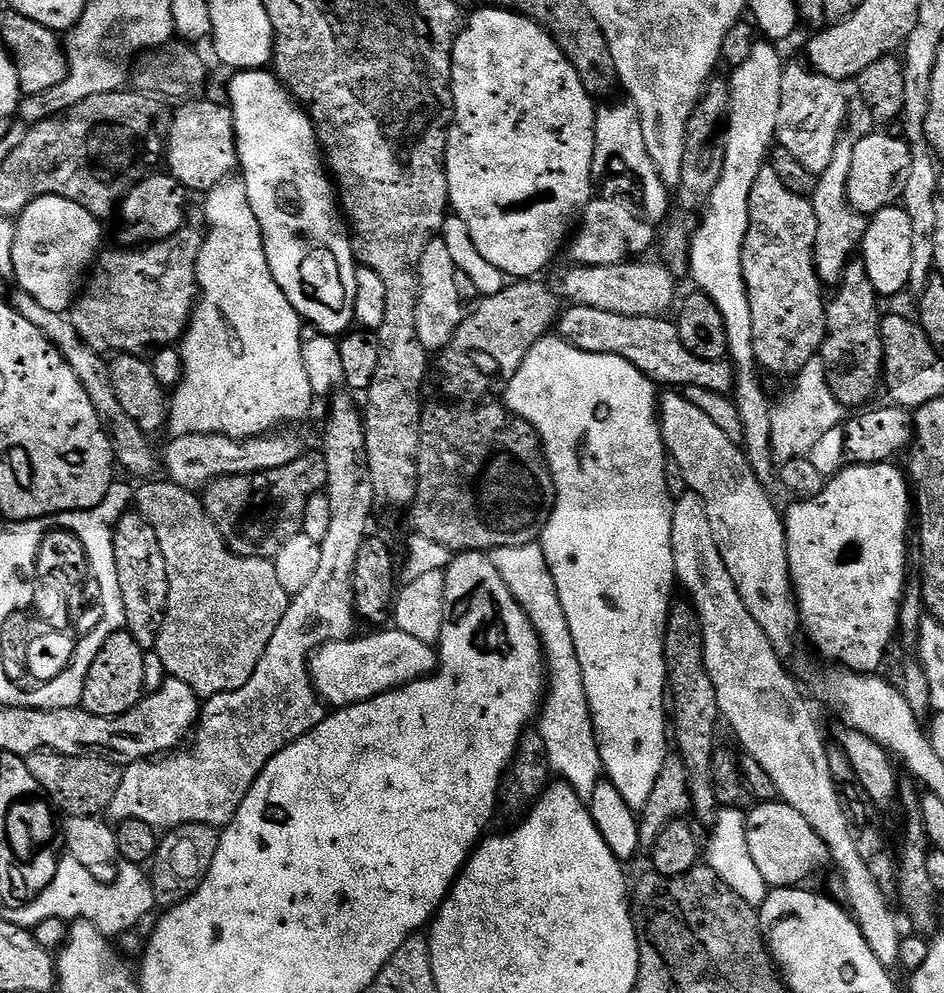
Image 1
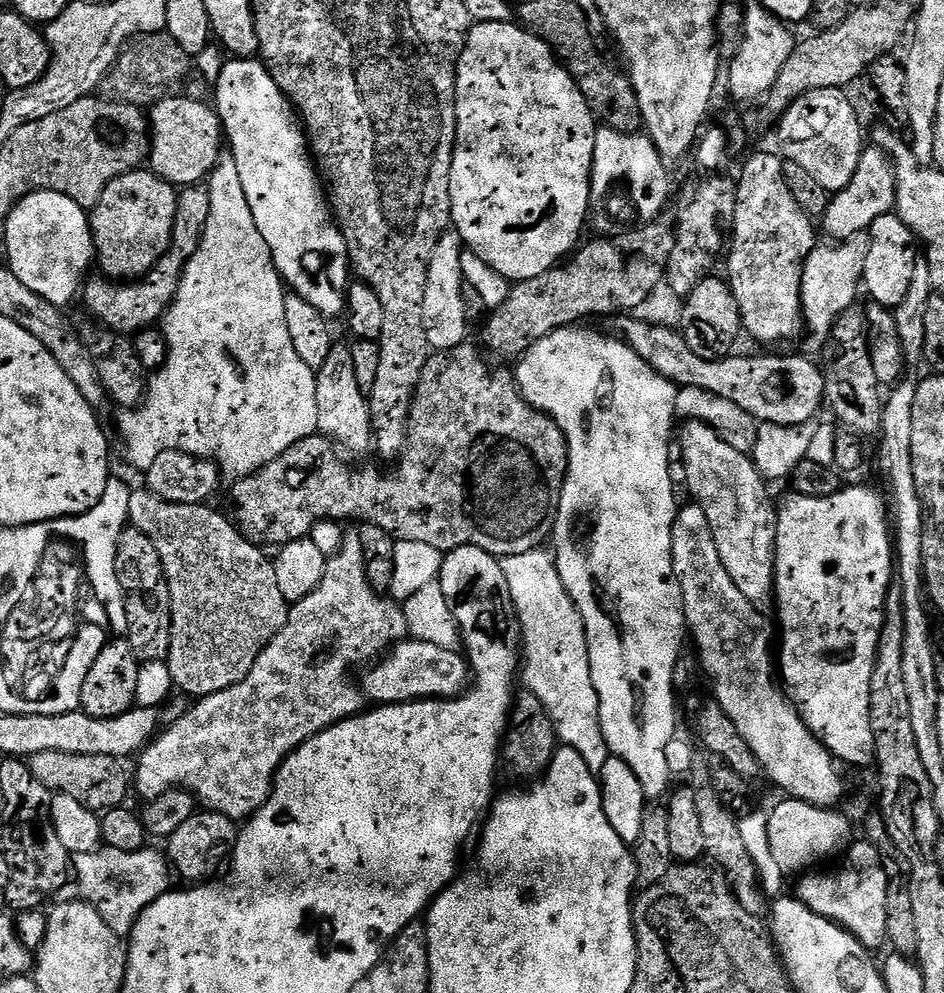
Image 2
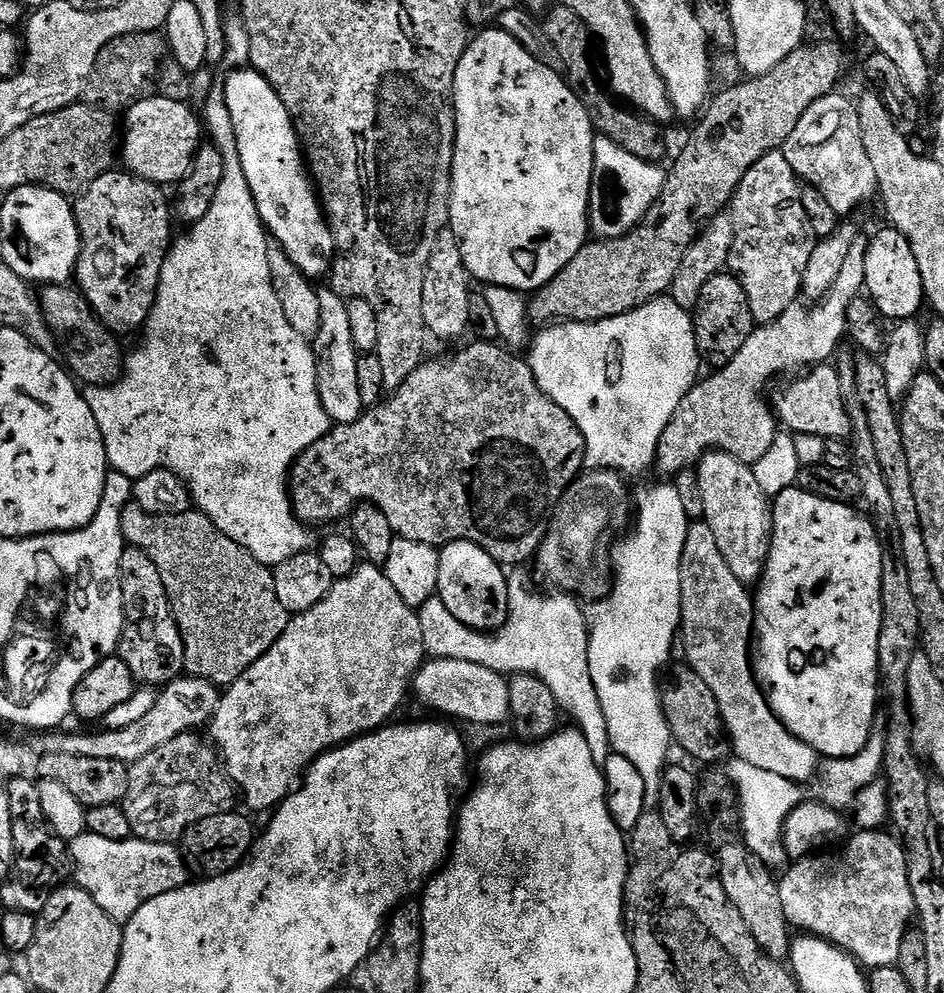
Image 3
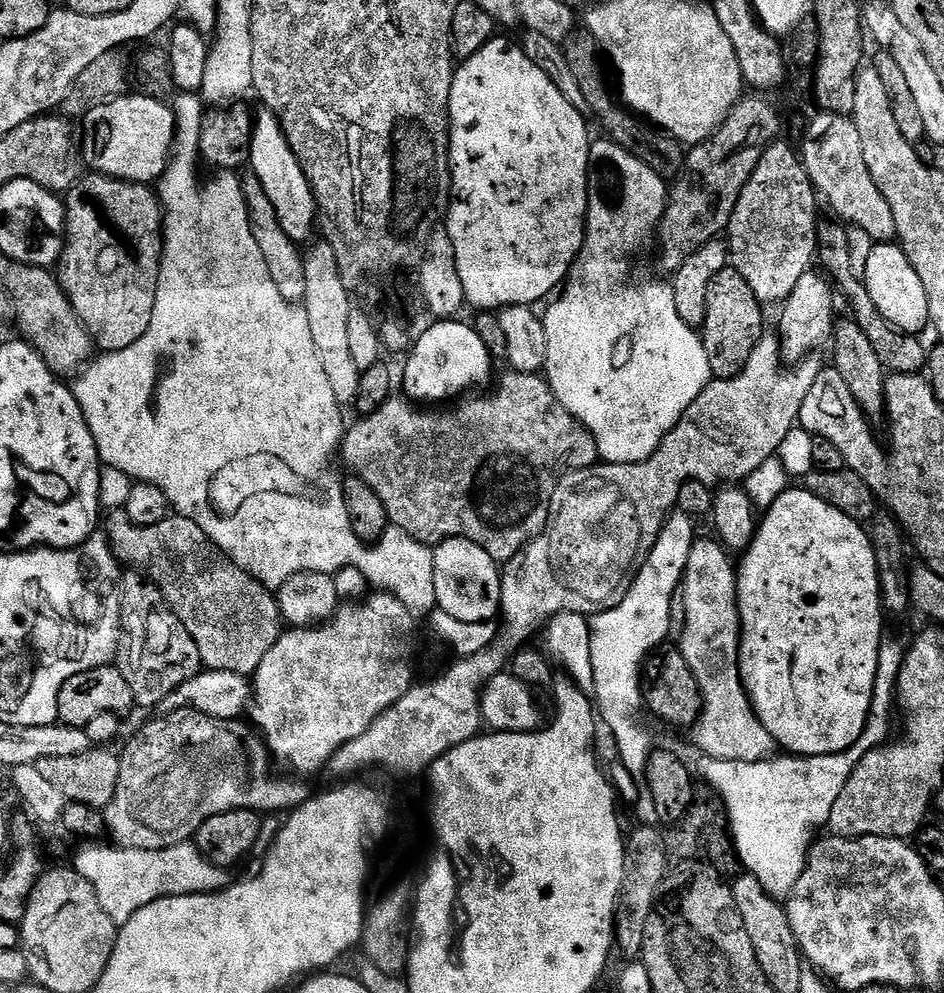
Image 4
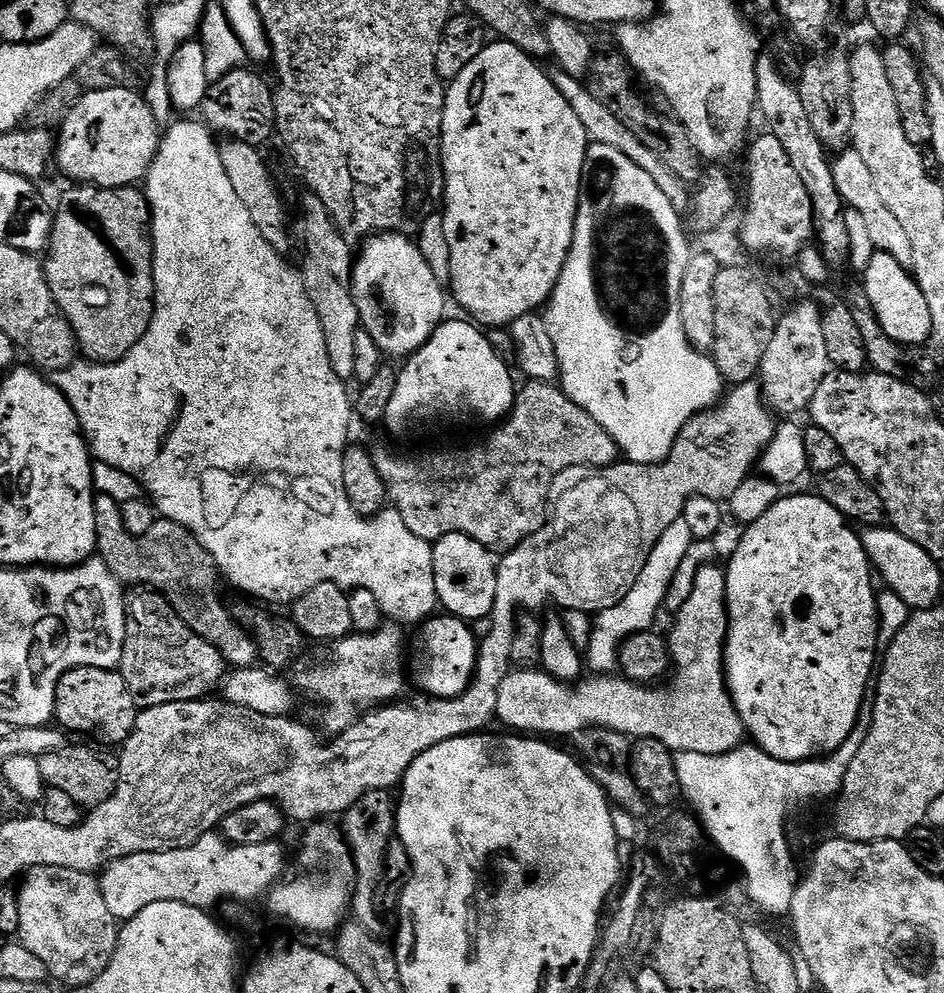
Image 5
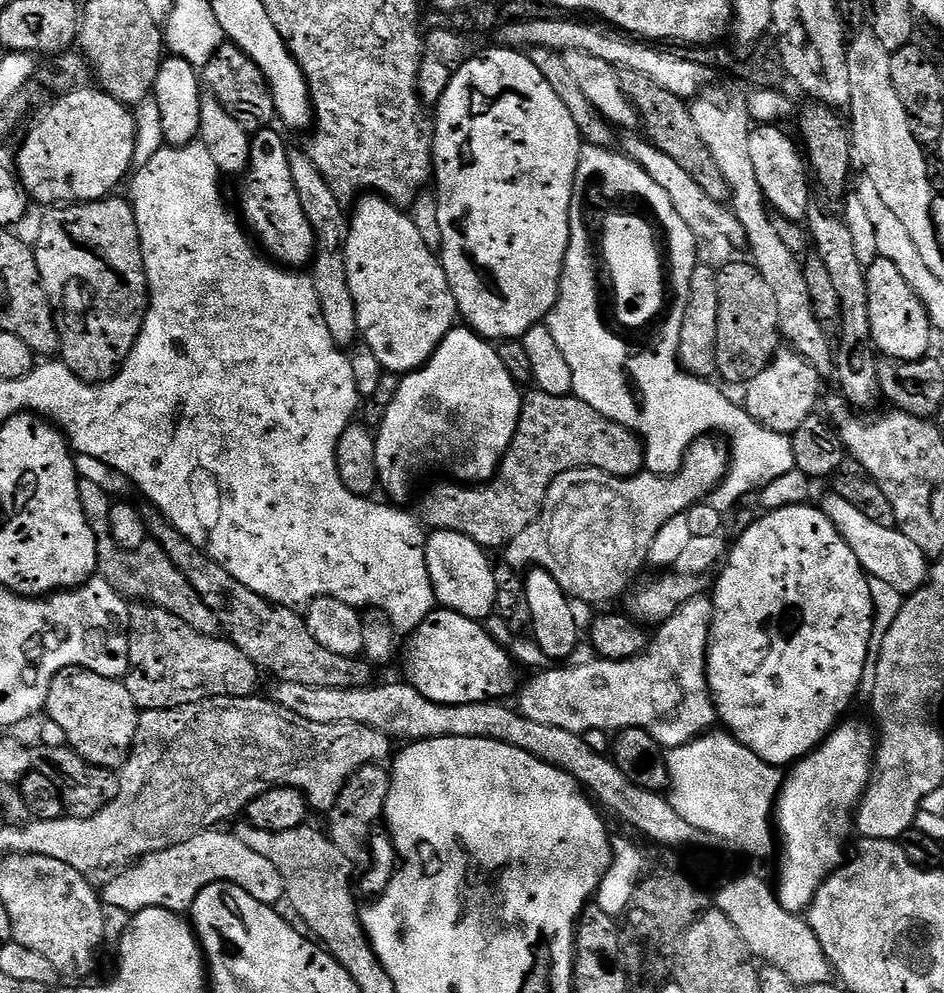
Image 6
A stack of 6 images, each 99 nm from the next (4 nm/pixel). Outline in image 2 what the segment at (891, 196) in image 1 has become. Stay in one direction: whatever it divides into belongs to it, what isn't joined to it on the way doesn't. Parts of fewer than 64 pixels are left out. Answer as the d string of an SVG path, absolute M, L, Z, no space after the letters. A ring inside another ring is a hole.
M875 146L865 147L862 158L858 162L858 170L854 170L854 178L850 178L850 186L835 193L829 199L828 209L822 218L824 228L833 241L849 240L854 234L868 232L878 218L889 215L896 207L896 168L890 157Z

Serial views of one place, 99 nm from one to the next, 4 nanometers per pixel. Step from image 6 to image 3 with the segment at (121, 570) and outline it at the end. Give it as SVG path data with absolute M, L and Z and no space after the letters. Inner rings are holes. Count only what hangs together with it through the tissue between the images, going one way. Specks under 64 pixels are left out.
M129 502L122 510L125 545L146 550L162 574L172 616L184 636L184 672L217 686L232 684L286 630L290 614L278 602L273 569L260 564L234 538L226 538L198 510L182 514L146 514Z

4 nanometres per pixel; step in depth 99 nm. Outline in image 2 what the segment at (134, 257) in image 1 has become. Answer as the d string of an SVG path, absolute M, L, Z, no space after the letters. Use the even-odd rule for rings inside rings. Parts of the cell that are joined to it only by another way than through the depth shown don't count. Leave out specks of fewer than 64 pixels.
M188 186L179 193L176 202L176 225L172 244L162 254L162 258L140 280L135 282L117 282L107 278L89 279L82 288L84 304L97 316L95 319L109 332L135 334L143 328L151 328L163 321L176 291L188 260L196 253L206 222L210 218L210 194L207 187Z

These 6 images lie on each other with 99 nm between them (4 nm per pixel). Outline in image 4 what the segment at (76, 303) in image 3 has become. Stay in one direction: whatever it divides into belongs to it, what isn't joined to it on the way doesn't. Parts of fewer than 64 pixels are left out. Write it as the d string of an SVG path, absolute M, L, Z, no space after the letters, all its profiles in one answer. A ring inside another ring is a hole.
M15 262L7 266L9 268L4 272L2 284L14 301L14 321L20 327L19 335L32 345L33 350L43 358L57 378L79 376L85 365L93 359L94 345L91 334L78 318L59 279L47 268L35 268Z

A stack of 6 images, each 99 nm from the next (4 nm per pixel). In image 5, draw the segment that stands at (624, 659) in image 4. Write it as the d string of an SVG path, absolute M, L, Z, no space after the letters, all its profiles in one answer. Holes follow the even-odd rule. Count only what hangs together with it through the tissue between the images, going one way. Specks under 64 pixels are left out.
M683 518L674 522L674 526L670 526L670 530L666 530L666 534L662 534L662 538L654 546L634 590L630 590L630 594L626 594L626 598L618 602L618 606L605 612L595 613L592 621L592 637L586 649L586 664L593 673L615 673L619 665L619 652L623 641L655 625L656 615L661 614L664 607L670 582L673 581L674 574L677 573L678 566L681 565L682 558L685 557L686 550L690 549L692 542L690 526L686 526Z

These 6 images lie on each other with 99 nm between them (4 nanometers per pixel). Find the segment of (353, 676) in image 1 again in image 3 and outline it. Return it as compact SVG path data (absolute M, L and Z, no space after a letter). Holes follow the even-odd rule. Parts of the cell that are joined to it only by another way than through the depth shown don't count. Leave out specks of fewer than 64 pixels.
M458 658L425 659L412 680L411 691L444 718L457 716L472 724L500 724L509 719L508 680L499 672L486 670L486 666L474 666L474 662L458 662Z

